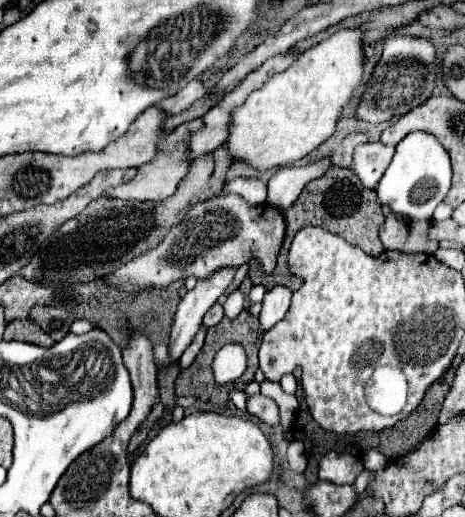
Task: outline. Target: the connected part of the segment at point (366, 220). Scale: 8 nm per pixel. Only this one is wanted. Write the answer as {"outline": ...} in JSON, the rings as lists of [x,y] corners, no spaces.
{"outline":[[[331,167],[323,177],[307,183],[307,187],[301,191],[301,195],[297,197],[297,201],[285,211],[285,221],[287,221],[287,237],[285,243],[281,247],[281,253],[277,257],[277,267],[271,275],[263,273],[261,267],[257,263],[249,263],[249,277],[255,285],[263,285],[265,289],[271,289],[275,285],[285,285],[291,291],[299,289],[301,279],[291,275],[287,269],[287,251],[291,245],[291,239],[297,231],[301,231],[307,225],[323,225],[327,227],[331,233],[341,235],[343,239],[347,239],[351,245],[361,247],[365,253],[369,255],[379,255],[383,253],[383,243],[379,241],[379,227],[383,225],[385,217],[381,211],[381,205],[377,201],[377,193],[371,189],[365,189],[357,175],[349,169],[341,169],[341,167]]]}

